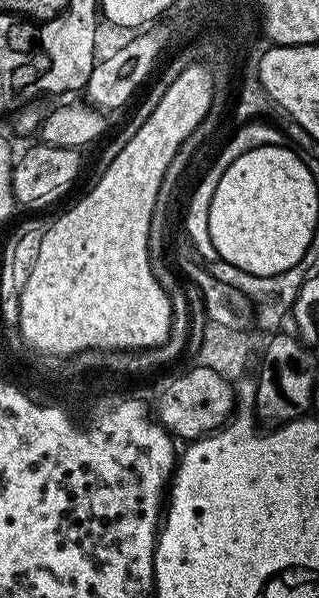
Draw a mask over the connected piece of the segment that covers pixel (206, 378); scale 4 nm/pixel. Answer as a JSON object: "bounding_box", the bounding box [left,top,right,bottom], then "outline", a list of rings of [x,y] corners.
{"bounding_box":[157,366,236,441],"outline":[[[192,366],[191,371],[178,375],[158,395],[157,422],[179,440],[193,441],[223,427],[236,410],[236,391],[231,380],[212,368]]]}

